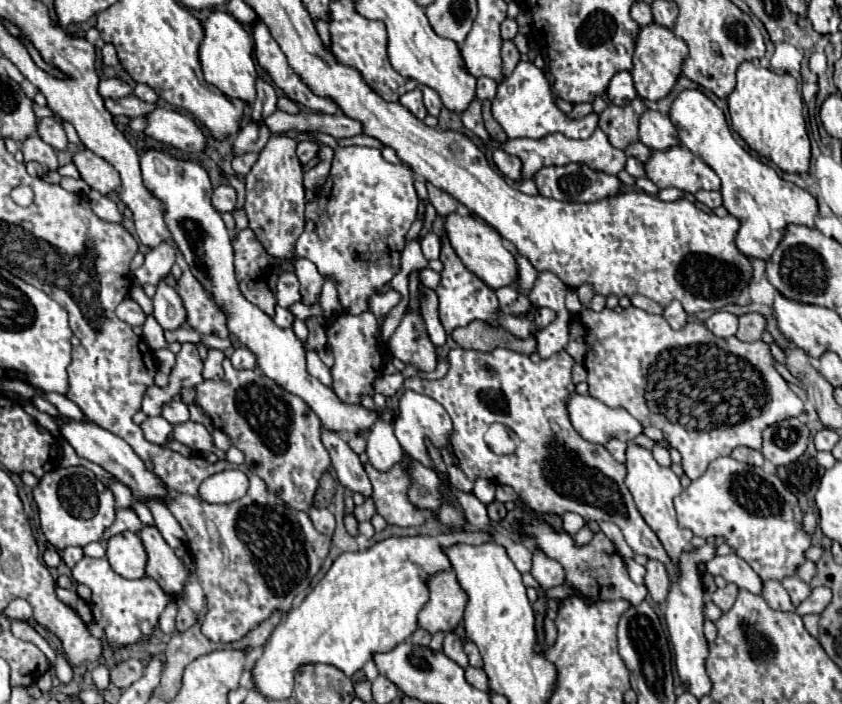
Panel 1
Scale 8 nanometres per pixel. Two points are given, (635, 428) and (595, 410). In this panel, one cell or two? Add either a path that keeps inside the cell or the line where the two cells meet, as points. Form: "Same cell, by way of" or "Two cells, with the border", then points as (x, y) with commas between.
Same cell, by way of (615, 421)

